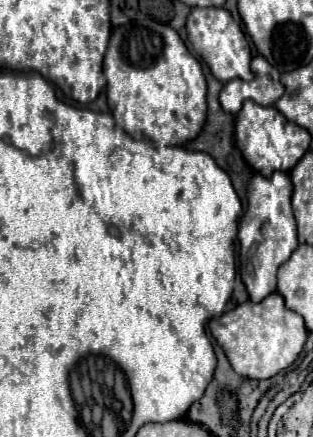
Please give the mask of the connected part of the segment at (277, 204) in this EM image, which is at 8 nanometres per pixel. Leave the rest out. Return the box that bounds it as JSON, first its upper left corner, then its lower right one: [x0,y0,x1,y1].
[237,171,297,303]

